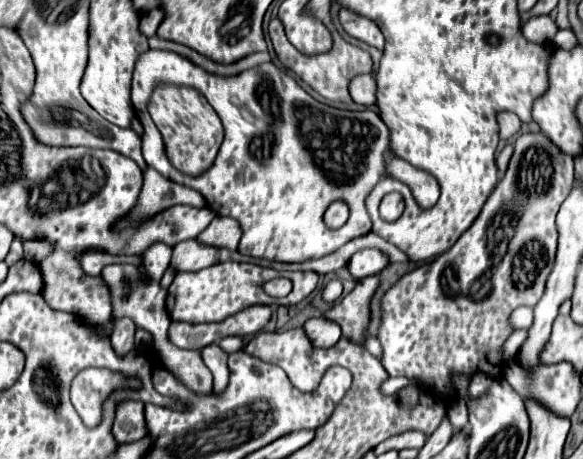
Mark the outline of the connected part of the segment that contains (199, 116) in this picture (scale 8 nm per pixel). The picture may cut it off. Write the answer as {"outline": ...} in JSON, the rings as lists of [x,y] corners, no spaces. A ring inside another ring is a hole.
{"outline":[[[178,86],[158,87],[151,96],[148,111],[162,133],[166,155],[176,169],[180,169],[186,175],[200,175],[212,165],[222,145],[224,131],[218,115],[204,101],[204,97],[196,93],[196,89]]]}

